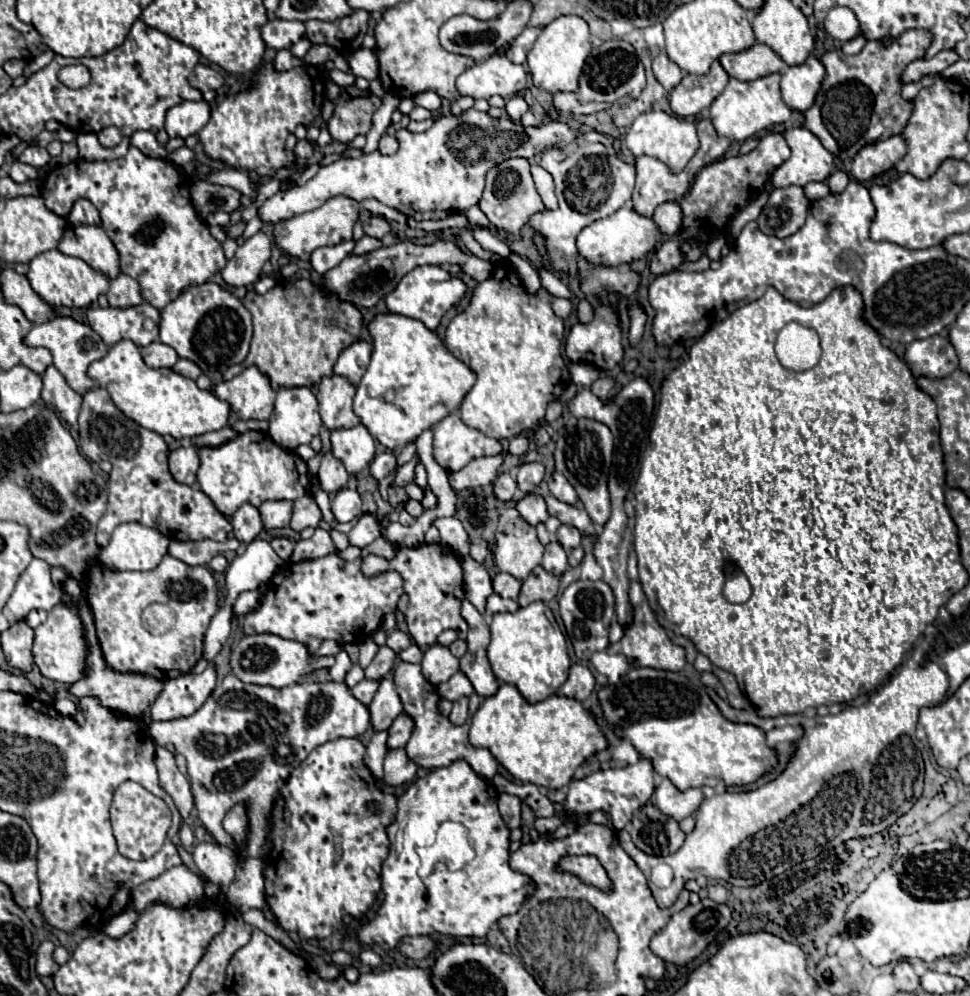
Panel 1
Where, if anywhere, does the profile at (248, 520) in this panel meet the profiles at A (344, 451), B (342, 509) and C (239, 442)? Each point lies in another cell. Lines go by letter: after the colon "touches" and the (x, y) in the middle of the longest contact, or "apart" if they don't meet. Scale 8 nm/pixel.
A: apart
B: apart
C: touches (241, 505)

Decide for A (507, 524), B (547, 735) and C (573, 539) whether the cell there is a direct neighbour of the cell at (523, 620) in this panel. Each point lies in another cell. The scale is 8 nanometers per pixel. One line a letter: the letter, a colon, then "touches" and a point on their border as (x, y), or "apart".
A: apart
B: touches (523, 696)
C: apart

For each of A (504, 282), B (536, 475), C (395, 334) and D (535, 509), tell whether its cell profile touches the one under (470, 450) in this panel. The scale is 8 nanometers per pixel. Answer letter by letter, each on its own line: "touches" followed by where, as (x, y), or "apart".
A: touches (475, 428)
B: apart
C: touches (444, 417)
D: apart

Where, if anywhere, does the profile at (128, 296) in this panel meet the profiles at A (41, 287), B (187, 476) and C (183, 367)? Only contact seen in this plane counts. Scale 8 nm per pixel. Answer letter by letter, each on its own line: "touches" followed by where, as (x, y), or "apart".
A: touches (108, 287)
B: apart
C: apart

